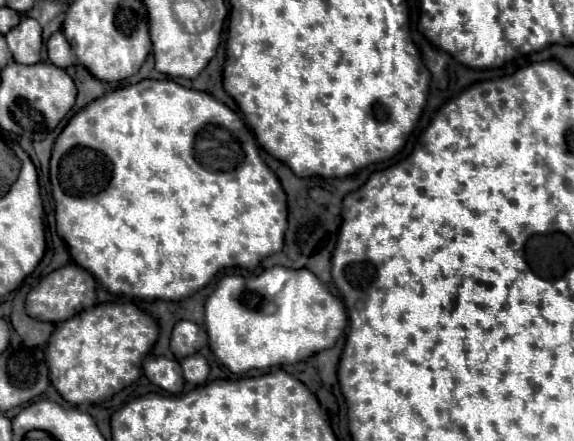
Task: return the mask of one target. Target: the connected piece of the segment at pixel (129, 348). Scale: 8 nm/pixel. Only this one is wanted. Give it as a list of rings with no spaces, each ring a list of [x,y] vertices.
[[[132,301],[104,303],[58,323],[46,349],[50,381],[72,405],[110,399],[140,377],[142,359],[158,339],[158,323]]]

